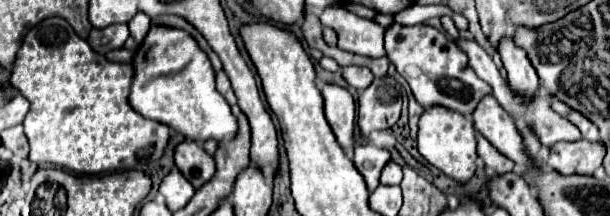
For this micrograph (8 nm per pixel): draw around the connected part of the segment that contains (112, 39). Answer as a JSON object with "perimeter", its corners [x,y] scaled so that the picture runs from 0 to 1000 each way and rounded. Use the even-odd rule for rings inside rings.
{"perimeter":[[[190,111],[190,120],[177,120],[170,139],[151,139],[144,167],[144,204],[161,241],[161,250],[174,250],[180,231],[200,222],[207,176],[213,167],[210,148],[210,111]]]}

